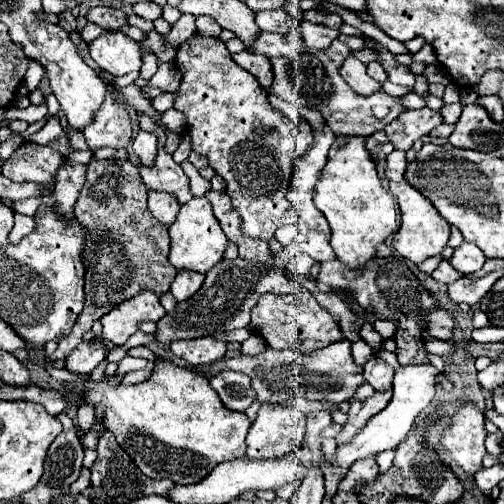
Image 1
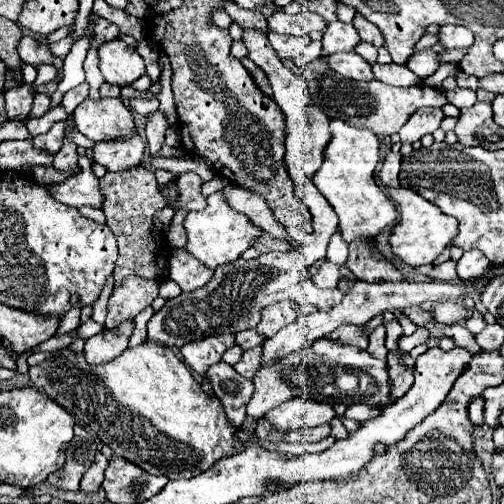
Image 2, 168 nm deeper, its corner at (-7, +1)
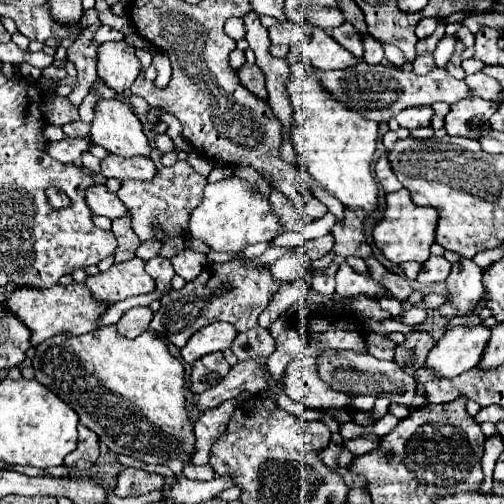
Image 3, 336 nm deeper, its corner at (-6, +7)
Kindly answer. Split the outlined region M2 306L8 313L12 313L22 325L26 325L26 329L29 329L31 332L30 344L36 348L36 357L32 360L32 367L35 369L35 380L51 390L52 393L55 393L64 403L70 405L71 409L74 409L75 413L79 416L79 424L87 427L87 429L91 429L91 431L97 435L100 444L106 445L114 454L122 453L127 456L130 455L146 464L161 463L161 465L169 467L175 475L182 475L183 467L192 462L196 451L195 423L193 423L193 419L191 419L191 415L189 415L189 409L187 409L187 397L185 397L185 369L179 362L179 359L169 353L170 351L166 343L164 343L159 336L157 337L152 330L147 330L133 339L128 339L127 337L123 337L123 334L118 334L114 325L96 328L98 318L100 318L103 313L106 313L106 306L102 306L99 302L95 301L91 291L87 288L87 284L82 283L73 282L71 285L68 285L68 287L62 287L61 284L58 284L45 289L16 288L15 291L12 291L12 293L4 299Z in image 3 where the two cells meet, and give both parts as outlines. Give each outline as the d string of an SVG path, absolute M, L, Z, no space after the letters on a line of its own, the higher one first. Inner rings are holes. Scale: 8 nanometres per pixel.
M73 282L68 287L61 284L45 289L16 288L6 299L3 308L12 313L31 332L31 345L37 348L43 341L57 334L84 335L96 329L98 318L106 313L106 306L95 301L87 284Z
M108 325L102 328L96 328L94 331L84 333L84 335L75 336L74 334L63 333L46 339L36 348L36 357L32 360L32 367L35 369L35 380L51 390L52 393L55 393L64 403L70 405L71 409L74 409L75 413L79 416L79 424L87 427L87 429L91 429L97 435L100 444L106 445L114 454L122 453L127 456L130 455L146 464L161 463L161 465L169 467L175 475L182 475L183 467L192 462L196 451L195 423L193 423L193 419L189 415L189 409L187 409L185 369L179 362L179 359L169 352L166 343L159 336L157 337L152 330L147 330L133 339L128 339L127 337L123 337L123 334L118 334L114 325Z

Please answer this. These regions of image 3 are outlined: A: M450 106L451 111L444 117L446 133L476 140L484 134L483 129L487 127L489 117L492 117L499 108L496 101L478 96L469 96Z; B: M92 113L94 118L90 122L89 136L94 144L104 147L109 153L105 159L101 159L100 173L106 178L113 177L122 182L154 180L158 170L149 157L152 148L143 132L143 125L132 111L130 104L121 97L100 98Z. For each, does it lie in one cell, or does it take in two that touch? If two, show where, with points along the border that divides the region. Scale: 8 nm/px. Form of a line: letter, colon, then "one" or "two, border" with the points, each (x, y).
A: one
B: two, border (109, 153), (112, 152), (120, 156), (148, 156)

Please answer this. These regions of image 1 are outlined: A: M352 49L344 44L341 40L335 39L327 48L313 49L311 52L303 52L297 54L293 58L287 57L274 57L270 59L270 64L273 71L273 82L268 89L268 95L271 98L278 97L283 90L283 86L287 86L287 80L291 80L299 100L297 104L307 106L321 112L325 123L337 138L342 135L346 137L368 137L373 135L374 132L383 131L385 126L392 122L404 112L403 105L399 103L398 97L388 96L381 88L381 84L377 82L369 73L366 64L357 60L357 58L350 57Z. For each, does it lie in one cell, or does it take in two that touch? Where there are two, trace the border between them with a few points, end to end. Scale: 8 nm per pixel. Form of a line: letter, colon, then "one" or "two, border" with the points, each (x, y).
A: two, border (349, 57), (338, 69), (344, 80), (360, 95), (371, 95), (381, 89)

